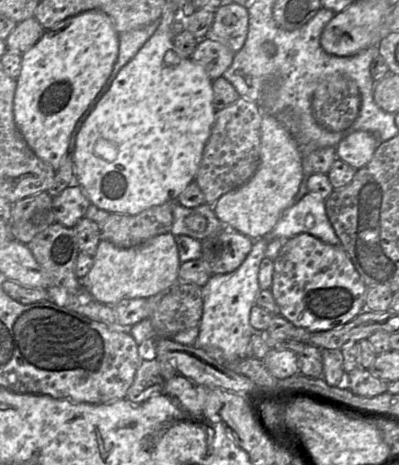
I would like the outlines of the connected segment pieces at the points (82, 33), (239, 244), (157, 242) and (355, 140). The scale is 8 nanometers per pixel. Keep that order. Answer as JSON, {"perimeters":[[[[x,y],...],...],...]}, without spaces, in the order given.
{"perimeters":[[[[89,10],[46,30],[41,39],[23,54],[14,95],[14,120],[28,146],[55,171],[63,164],[77,121],[111,75],[118,51],[119,34],[110,17],[100,10]]],[[[223,224],[223,230],[201,241],[203,259],[212,274],[230,273],[236,270],[249,254],[254,240]]],[[[170,232],[129,248],[119,248],[101,239],[94,255],[93,266],[81,279],[94,300],[116,306],[123,299],[148,298],[168,288],[179,279],[180,264],[175,236]]],[[[355,131],[342,139],[335,147],[337,159],[359,170],[373,157],[378,144],[372,133]]]]}

